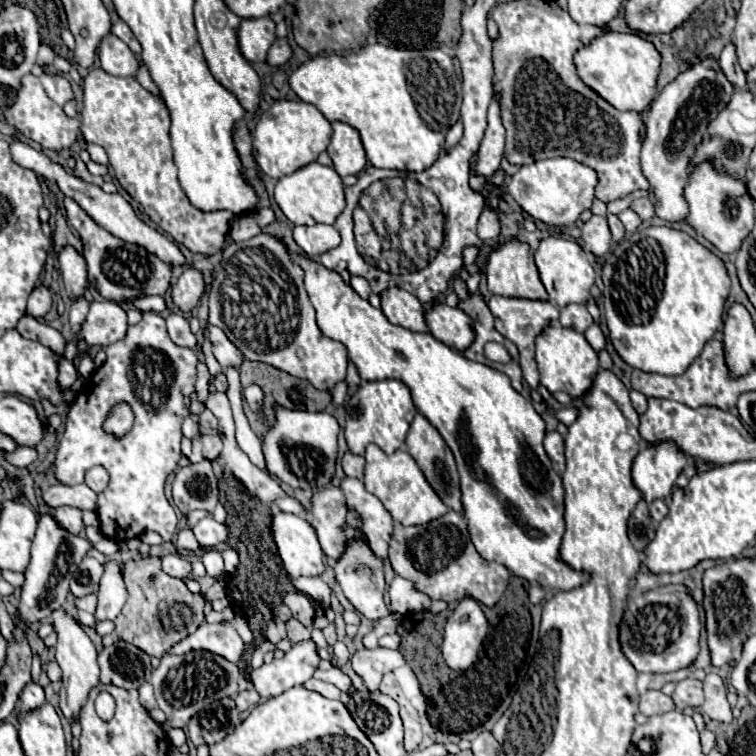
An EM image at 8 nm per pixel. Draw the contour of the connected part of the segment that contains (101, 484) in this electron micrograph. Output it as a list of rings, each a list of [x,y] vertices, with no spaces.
[[[98,465],[98,467],[92,467],[92,469],[86,473],[86,481],[84,481],[84,483],[86,483],[92,491],[100,493],[100,491],[106,489],[108,481],[110,481],[110,475],[106,473],[106,469],[102,469],[102,467]]]

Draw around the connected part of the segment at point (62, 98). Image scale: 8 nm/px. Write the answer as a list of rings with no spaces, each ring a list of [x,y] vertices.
[[[44,73],[44,75],[40,77],[40,81],[42,81],[48,97],[50,97],[52,101],[56,101],[58,105],[64,105],[64,103],[68,103],[68,101],[72,99],[72,87],[70,87],[68,79],[64,79],[62,75]]]

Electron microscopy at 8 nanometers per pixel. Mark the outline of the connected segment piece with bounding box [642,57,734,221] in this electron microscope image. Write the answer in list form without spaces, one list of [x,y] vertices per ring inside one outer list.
[[[704,57],[698,65],[678,73],[678,77],[652,101],[650,111],[644,117],[646,135],[642,145],[642,171],[650,183],[650,199],[660,219],[682,221],[688,215],[684,185],[688,181],[694,149],[702,143],[706,125],[730,103],[732,95],[734,85],[730,85],[718,61],[714,57]]]

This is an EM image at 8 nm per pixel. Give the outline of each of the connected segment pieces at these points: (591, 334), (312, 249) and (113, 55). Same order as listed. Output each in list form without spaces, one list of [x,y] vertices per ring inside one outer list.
[[[592,325],[592,327],[584,333],[584,337],[586,337],[588,343],[594,347],[594,351],[602,351],[602,349],[606,347],[606,337],[604,337],[604,333],[602,333],[602,329],[600,329],[598,325]]]
[[[332,225],[294,227],[294,241],[310,255],[322,255],[340,243],[340,233]]]
[[[108,33],[100,41],[98,59],[106,73],[118,75],[118,77],[132,77],[132,75],[136,75],[136,71],[140,67],[138,57],[128,49],[128,45],[122,39],[118,39],[112,33]]]

